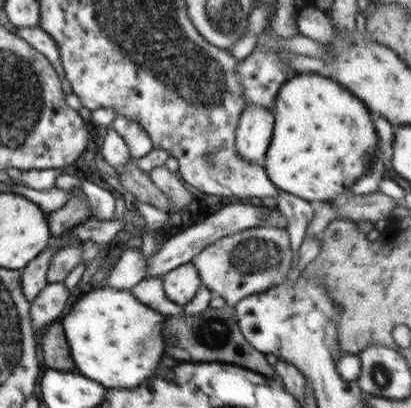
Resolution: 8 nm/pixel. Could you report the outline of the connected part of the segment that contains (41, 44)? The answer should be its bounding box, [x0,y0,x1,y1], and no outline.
[16,27,65,80]

